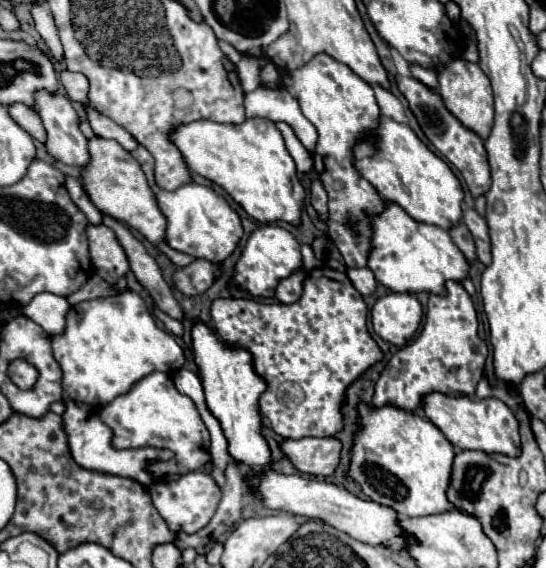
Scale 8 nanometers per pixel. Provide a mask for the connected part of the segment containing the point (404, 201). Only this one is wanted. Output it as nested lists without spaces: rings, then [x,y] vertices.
[[[381,117],[377,129],[379,141],[361,141],[355,147],[355,165],[359,173],[375,185],[381,197],[389,203],[399,205],[411,219],[419,223],[437,225],[441,229],[455,227],[461,217],[461,201],[465,197],[461,181],[451,171],[451,167],[437,157],[413,131],[409,125],[395,123],[389,117]]]

